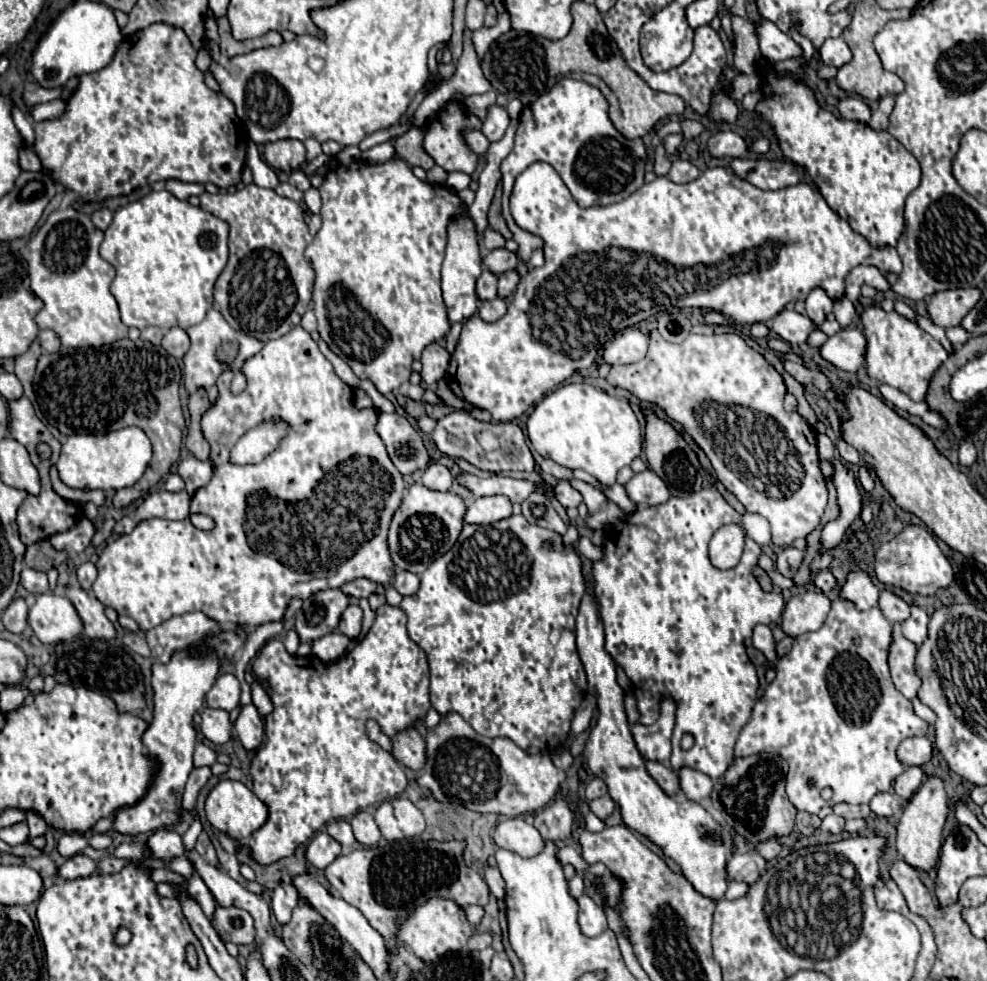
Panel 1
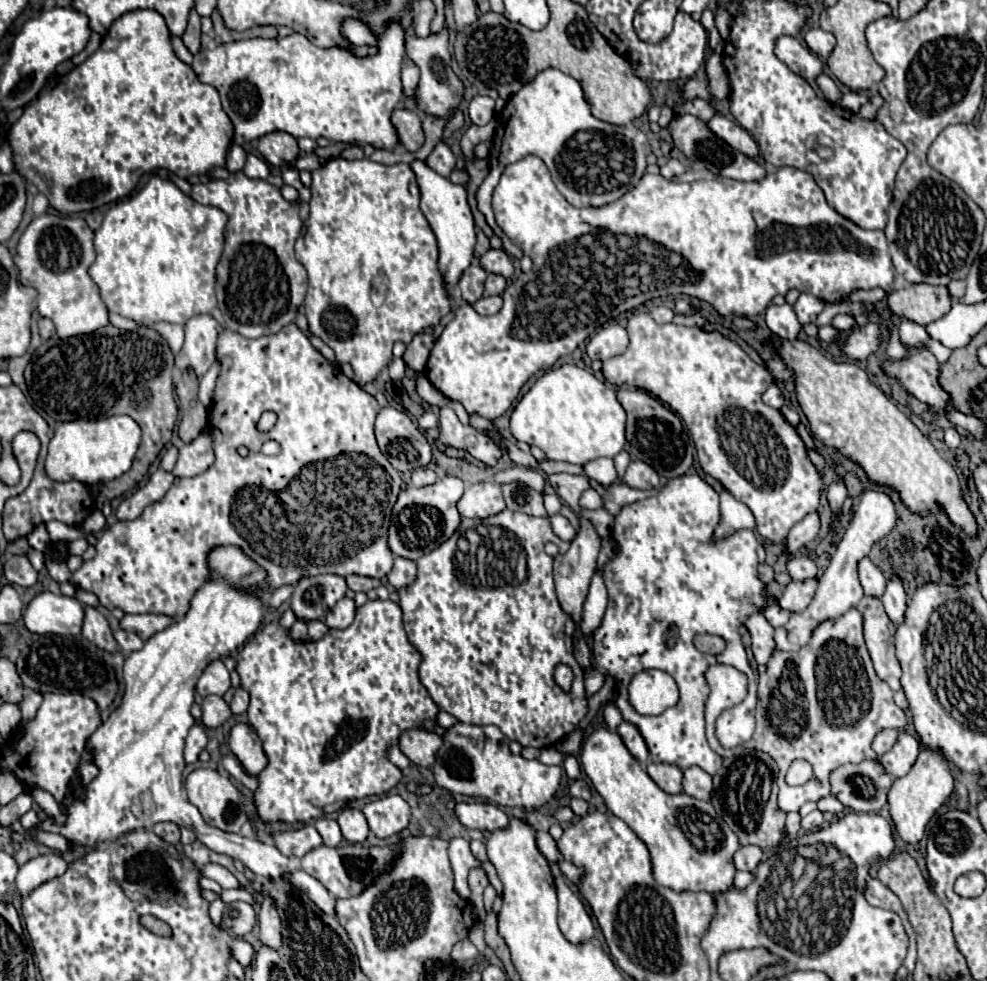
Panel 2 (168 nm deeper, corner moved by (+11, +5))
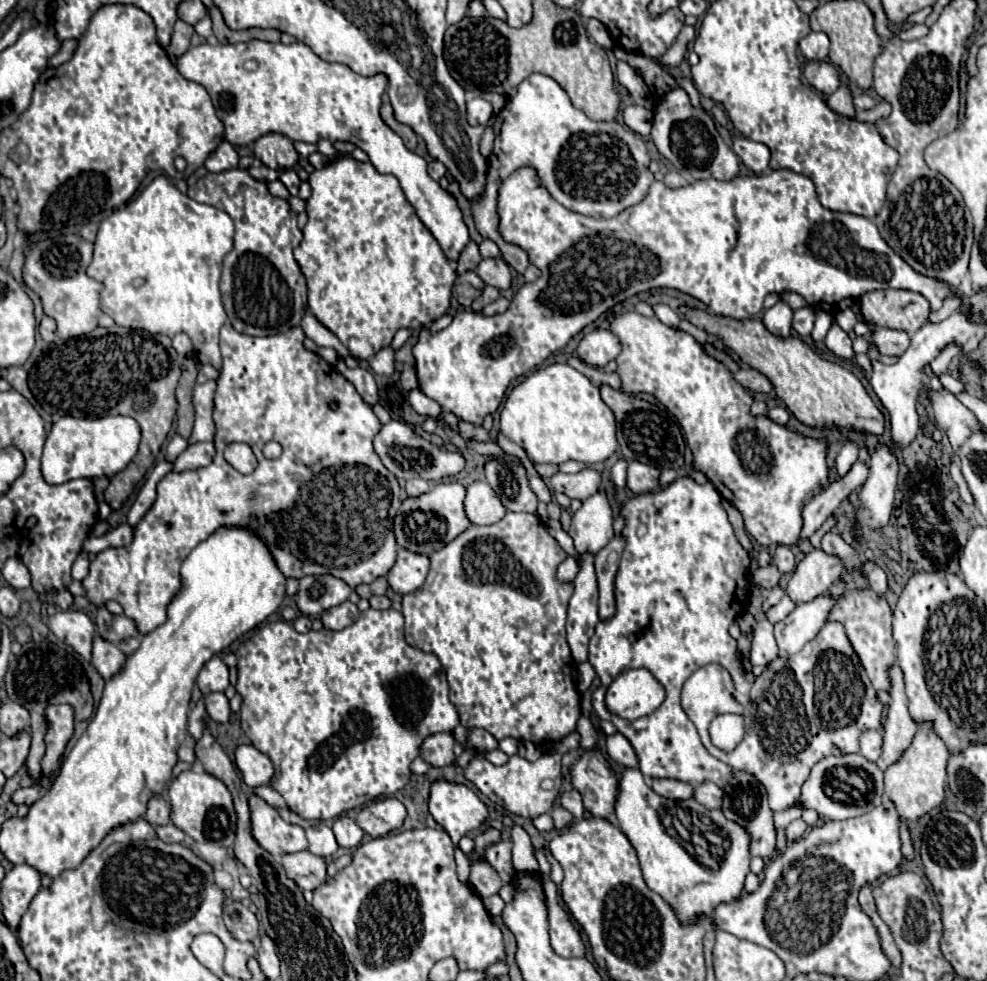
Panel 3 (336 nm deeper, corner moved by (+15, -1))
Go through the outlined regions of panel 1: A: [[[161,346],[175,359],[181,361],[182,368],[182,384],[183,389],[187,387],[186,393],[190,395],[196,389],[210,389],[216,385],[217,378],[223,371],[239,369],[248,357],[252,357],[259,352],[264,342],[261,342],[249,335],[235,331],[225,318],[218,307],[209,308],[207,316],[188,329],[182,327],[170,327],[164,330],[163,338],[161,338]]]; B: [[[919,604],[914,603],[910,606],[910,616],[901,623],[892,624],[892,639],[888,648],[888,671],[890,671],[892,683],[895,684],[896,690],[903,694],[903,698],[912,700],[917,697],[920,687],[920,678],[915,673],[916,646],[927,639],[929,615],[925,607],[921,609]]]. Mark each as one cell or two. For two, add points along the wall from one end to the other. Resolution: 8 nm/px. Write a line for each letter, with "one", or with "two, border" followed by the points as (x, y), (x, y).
A: two, border (186, 329), (186, 333), (189, 336), (189, 347), (181, 360)
B: two, border (900, 623), (902, 633), (916, 645)

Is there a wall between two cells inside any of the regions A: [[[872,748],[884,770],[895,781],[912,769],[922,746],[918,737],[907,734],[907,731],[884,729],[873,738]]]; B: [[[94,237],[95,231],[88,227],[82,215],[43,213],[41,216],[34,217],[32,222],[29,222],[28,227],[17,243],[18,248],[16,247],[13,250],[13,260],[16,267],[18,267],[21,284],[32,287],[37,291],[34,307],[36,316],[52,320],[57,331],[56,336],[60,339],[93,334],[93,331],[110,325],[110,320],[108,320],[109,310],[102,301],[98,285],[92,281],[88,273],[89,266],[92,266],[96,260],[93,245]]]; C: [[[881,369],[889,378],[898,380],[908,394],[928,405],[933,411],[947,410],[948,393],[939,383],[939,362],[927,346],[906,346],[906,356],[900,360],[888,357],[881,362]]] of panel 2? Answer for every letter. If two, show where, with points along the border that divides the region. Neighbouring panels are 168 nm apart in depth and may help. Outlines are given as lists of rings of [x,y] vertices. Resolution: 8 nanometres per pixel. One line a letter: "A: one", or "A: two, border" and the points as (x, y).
A: two, border (900, 731), (893, 746), (879, 757)
B: one
C: one

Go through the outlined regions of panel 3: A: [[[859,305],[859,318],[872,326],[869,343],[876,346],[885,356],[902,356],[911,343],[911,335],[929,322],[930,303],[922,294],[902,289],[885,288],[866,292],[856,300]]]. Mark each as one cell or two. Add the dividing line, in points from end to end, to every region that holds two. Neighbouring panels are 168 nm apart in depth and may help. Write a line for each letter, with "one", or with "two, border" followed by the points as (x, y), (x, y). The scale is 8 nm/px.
A: two, border (872, 327), (891, 327), (903, 330), (910, 335)

